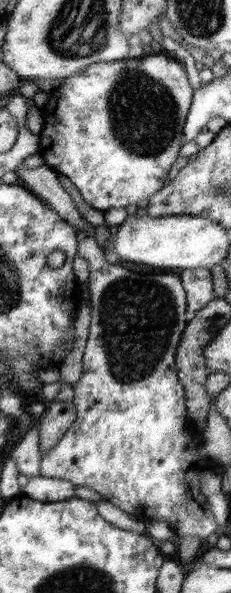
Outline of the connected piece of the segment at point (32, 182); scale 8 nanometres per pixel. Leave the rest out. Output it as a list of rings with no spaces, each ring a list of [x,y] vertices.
[[[20,163],[16,173],[18,175],[17,185],[24,187],[38,199],[41,199],[66,223],[79,231],[88,224],[78,212],[71,195],[60,185],[59,174],[56,171],[45,164],[41,168],[28,169]]]

